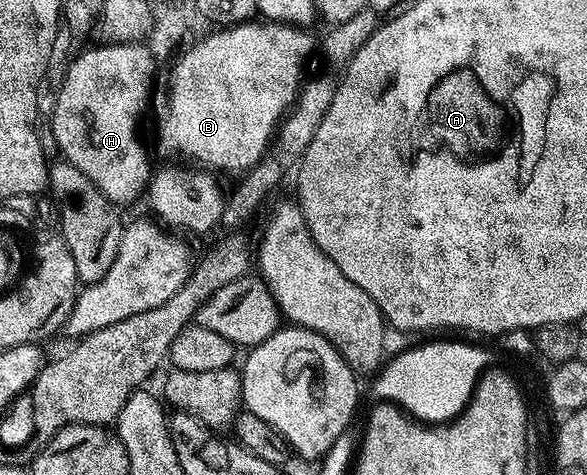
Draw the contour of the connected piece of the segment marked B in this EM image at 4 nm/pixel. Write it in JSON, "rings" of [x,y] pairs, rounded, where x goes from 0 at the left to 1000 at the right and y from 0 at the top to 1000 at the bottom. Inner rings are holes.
{"rings":[[[465,44],[400,48],[397,57],[359,65],[365,67],[334,84],[288,135],[290,211],[283,217],[283,286],[276,301],[310,326],[325,326],[359,362],[419,364],[455,333],[453,316],[463,309],[477,261],[508,215],[523,156],[521,131],[538,107],[538,82],[521,67],[526,63],[520,55]]]}

